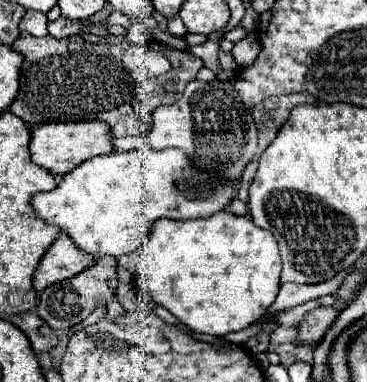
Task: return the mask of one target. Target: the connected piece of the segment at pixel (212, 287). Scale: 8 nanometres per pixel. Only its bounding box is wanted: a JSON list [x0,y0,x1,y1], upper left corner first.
[137,212,281,336]

